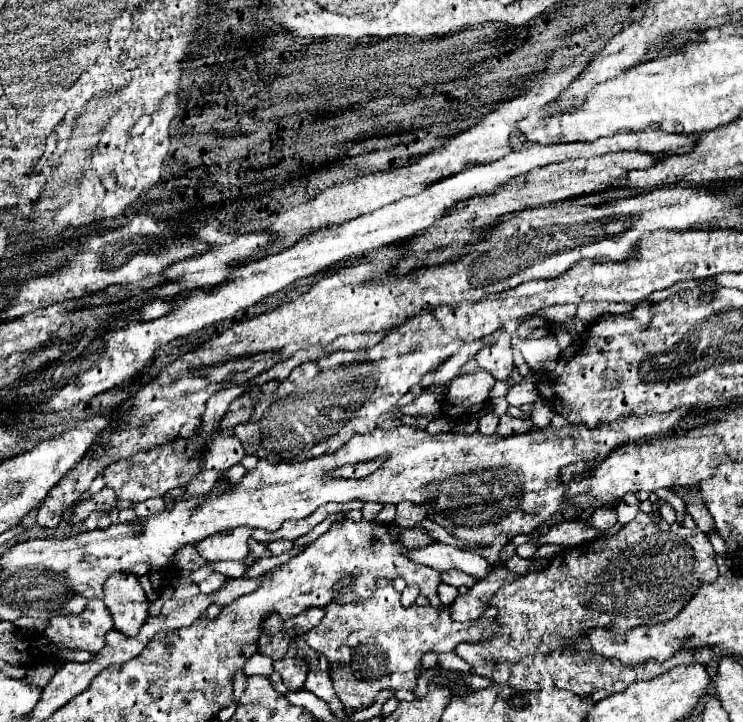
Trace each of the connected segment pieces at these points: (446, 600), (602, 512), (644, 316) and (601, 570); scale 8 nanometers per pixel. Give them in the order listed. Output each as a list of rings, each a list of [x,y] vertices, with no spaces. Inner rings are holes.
[[[441,584],[439,586],[439,598],[445,606],[451,606],[451,602],[457,598],[457,588],[455,586],[449,586],[449,584]]]
[[[599,508],[587,518],[587,526],[591,526],[593,530],[607,530],[615,522],[617,522],[617,516],[615,516],[613,508]]]
[[[639,304],[639,306],[635,306],[631,312],[627,312],[627,314],[623,314],[625,318],[637,318],[639,320],[639,324],[649,324],[651,322],[651,318],[653,318],[653,314],[655,314],[655,304]]]
[[[639,512],[633,522],[625,524],[615,536],[609,538],[595,538],[575,548],[561,550],[555,560],[543,570],[543,574],[527,574],[529,578],[517,578],[515,582],[497,590],[491,598],[491,606],[499,610],[497,622],[503,624],[503,632],[497,638],[483,640],[483,642],[465,642],[457,646],[457,654],[471,664],[473,672],[489,678],[493,684],[507,684],[521,692],[529,692],[535,688],[545,686],[545,678],[553,680],[553,686],[571,690],[573,694],[587,694],[593,702],[623,692],[631,682],[637,680],[651,680],[657,674],[663,674],[679,664],[691,664],[693,654],[679,654],[679,658],[671,658],[671,662],[645,662],[643,666],[623,666],[619,660],[607,658],[587,658],[587,650],[579,650],[577,656],[567,654],[563,650],[563,642],[569,638],[577,638],[585,634],[589,628],[609,628],[615,634],[623,634],[635,626],[651,626],[655,622],[665,622],[673,618],[695,594],[695,590],[705,584],[713,582],[717,572],[715,552],[705,532],[699,528],[687,528],[679,522],[667,524],[657,514],[643,514]]]

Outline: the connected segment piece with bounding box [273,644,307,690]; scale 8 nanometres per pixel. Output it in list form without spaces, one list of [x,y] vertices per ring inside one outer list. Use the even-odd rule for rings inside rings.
[[[291,644],[289,652],[285,658],[277,660],[273,666],[275,670],[281,674],[283,678],[283,684],[289,688],[289,690],[299,690],[303,688],[303,680],[305,680],[305,672],[307,672],[307,666],[303,660],[295,658],[295,644]]]

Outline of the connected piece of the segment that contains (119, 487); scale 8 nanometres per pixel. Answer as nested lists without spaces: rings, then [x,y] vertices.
[[[197,428],[195,434],[189,438],[179,436],[169,444],[155,446],[147,452],[139,452],[129,460],[119,460],[119,462],[109,464],[103,472],[105,486],[115,490],[119,500],[129,500],[129,502],[143,502],[153,496],[163,496],[171,488],[187,486],[191,478],[199,474],[199,468],[201,468],[199,464],[201,464],[203,454],[205,454],[205,440],[203,440],[201,430]]]

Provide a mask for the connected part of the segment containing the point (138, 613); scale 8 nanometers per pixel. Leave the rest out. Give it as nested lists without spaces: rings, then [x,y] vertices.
[[[113,574],[105,582],[105,606],[109,608],[115,630],[123,636],[137,636],[141,624],[145,622],[149,600],[135,574]]]

